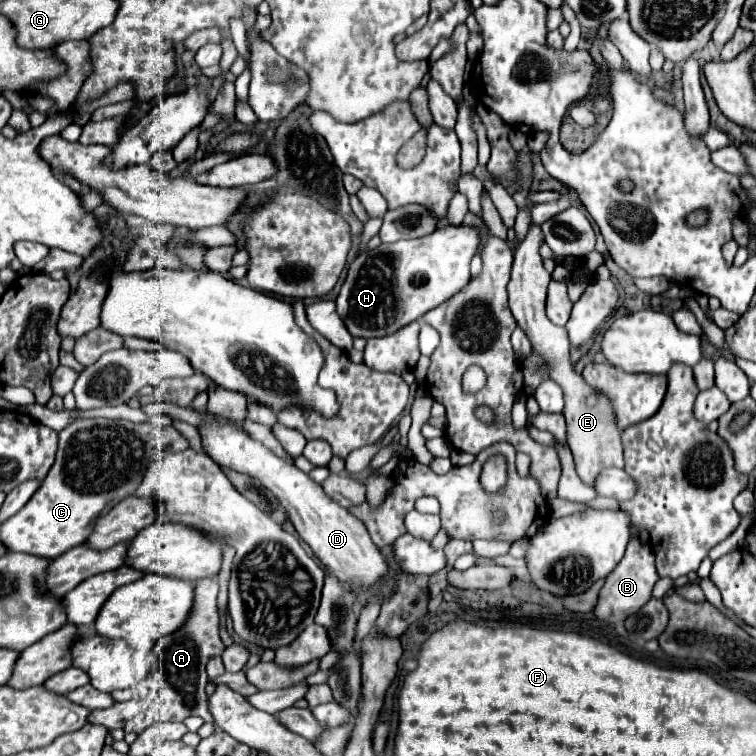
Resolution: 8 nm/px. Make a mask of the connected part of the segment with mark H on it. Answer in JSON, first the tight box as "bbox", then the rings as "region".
{"bbox":[335,224,481,338],"region":[[[447,224],[423,238],[397,240],[391,244],[381,244],[375,250],[363,250],[351,262],[351,266],[347,270],[347,278],[341,286],[337,300],[335,300],[337,314],[345,322],[351,336],[375,338],[375,336],[393,334],[399,328],[421,318],[425,312],[437,308],[439,304],[443,304],[445,300],[449,300],[453,294],[461,292],[467,286],[467,282],[471,280],[469,264],[471,264],[471,258],[479,252],[479,244],[481,244],[481,236],[475,226]]]}

